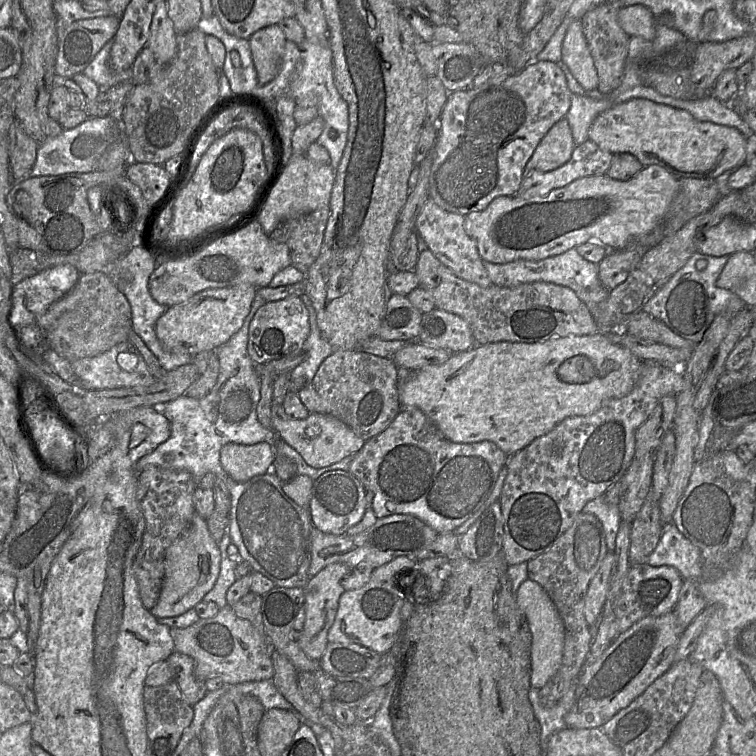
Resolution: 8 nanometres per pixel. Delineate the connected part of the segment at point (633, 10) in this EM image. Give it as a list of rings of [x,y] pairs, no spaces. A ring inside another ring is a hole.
[[[642,4],[626,6],[618,11],[618,23],[629,36],[638,36],[653,41],[656,35],[655,16]]]

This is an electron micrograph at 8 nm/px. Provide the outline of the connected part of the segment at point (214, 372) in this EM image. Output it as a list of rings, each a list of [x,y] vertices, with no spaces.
[[[215,350],[204,351],[192,357],[192,363],[198,368],[198,377],[186,390],[185,395],[195,399],[205,397],[215,385],[220,368]]]

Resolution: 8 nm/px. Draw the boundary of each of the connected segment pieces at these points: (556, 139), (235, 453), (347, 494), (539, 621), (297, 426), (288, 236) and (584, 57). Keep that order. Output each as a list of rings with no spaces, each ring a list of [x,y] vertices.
[[[565,118],[558,120],[536,146],[525,165],[523,176],[561,167],[570,159],[574,146],[569,123]]]
[[[270,442],[254,445],[225,444],[220,452],[220,463],[225,473],[236,482],[250,479],[271,471],[275,448]]]
[[[335,470],[322,474],[313,483],[309,503],[312,525],[321,532],[342,535],[357,524],[366,510],[366,490],[349,471]]]
[[[525,580],[516,591],[515,597],[532,634],[530,684],[533,688],[541,689],[556,674],[562,662],[564,624],[553,601],[538,583]]]
[[[273,404],[272,428],[278,439],[294,448],[311,467],[320,469],[340,462],[344,458],[357,453],[365,445],[365,441],[340,419],[322,414],[311,413],[305,419],[291,419],[284,411],[283,404]]]
[[[327,206],[282,221],[269,235],[270,239],[287,244],[292,265],[306,274],[321,253],[329,216],[330,208]]]
[[[575,20],[569,25],[563,40],[561,56],[561,64],[584,89],[597,89],[598,76],[581,20]]]

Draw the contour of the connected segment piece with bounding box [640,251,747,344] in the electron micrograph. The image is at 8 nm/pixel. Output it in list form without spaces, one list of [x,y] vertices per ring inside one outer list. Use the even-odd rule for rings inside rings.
[[[694,252],[640,310],[664,323],[678,336],[694,344],[698,343],[716,316],[725,314],[734,317],[747,306],[736,293],[717,285],[717,280],[729,258],[730,255],[713,256]],[[698,260],[707,262],[705,268],[696,268]]]

